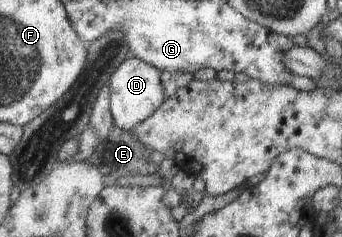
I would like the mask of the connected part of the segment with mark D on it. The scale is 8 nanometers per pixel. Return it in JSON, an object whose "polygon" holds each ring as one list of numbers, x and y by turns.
{"polygon":[[135,56,118,67,112,75,110,88,111,113,115,126,125,131,134,130,140,123,155,115,168,99,167,89,163,83,163,71]]}

